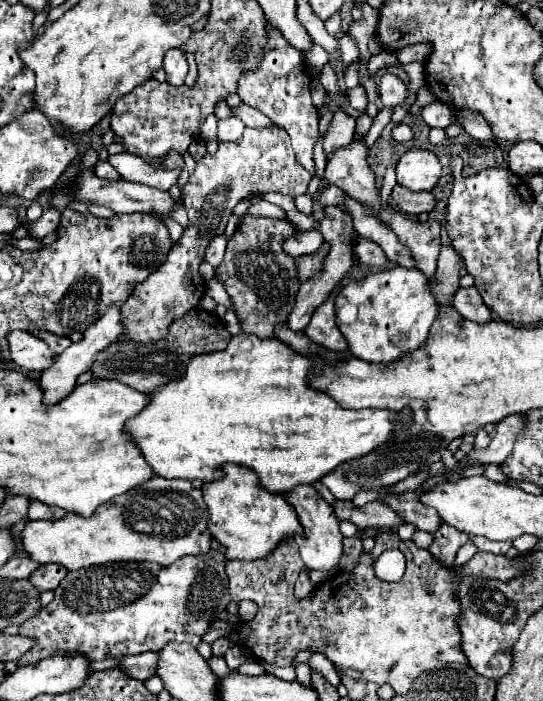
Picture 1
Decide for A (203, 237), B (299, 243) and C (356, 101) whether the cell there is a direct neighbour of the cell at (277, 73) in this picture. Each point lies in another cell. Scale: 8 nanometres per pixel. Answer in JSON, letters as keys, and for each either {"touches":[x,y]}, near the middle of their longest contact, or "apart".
{"A":{"touches":[292,149]},"B":"apart","C":"apart"}

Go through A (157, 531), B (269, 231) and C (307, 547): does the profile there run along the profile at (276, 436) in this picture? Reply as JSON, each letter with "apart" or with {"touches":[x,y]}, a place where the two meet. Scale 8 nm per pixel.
{"A":{"touches":[173,478]},"B":{"touches":[257,336]},"C":{"touches":[297,484]}}

